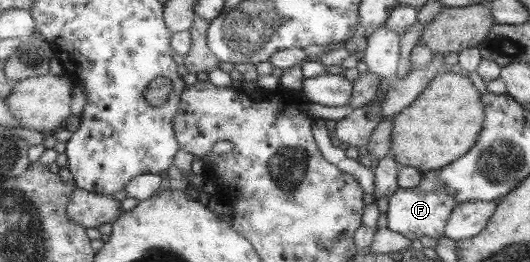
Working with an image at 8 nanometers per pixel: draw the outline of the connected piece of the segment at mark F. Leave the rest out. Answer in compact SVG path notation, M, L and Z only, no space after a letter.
M439 169L423 171L423 180L417 188L401 188L389 198L387 225L391 230L415 240L421 236L439 238L444 236L444 226L447 224L452 210L458 202L444 190L439 183Z

